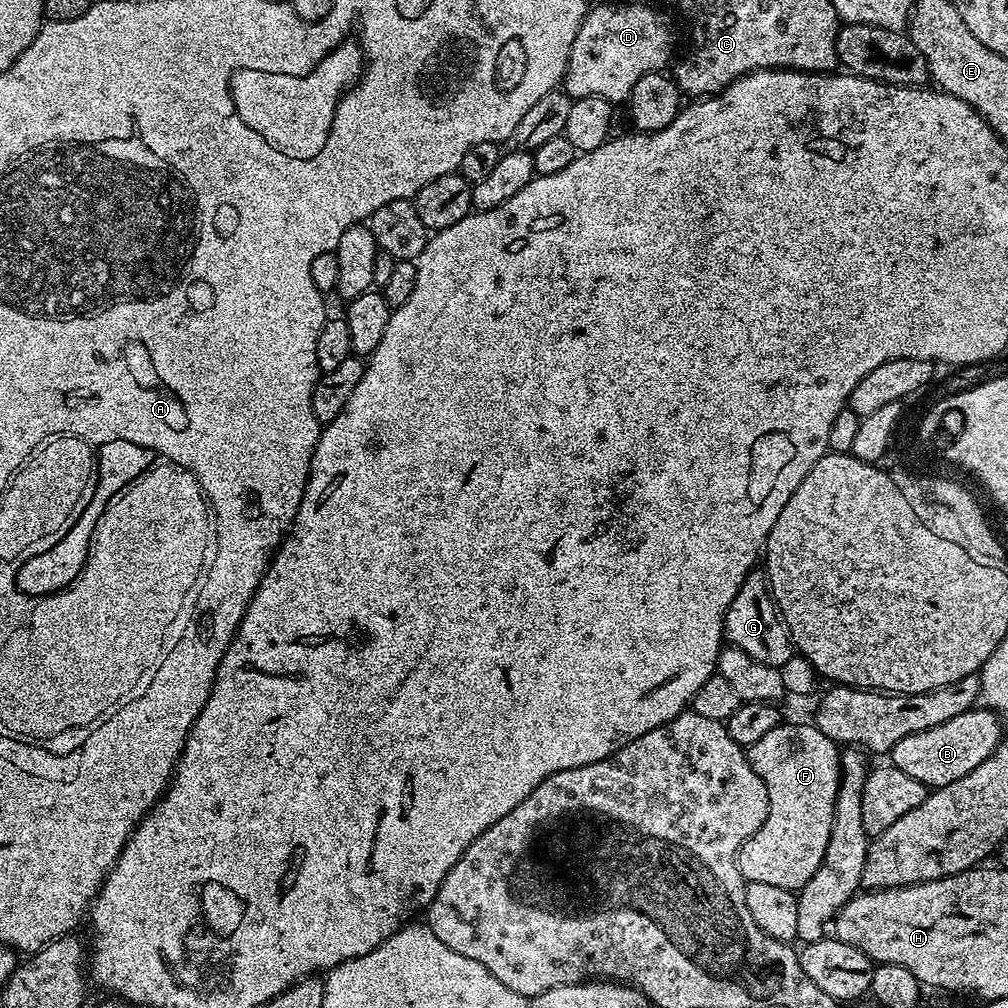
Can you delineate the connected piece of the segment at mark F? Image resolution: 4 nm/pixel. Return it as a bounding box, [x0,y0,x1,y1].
[736,722,841,890]

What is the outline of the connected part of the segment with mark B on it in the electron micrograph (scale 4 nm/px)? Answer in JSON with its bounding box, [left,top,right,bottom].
[891,706,1002,790]

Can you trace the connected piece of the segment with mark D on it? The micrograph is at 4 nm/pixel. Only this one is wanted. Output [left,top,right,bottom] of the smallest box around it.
[562,4,673,102]

